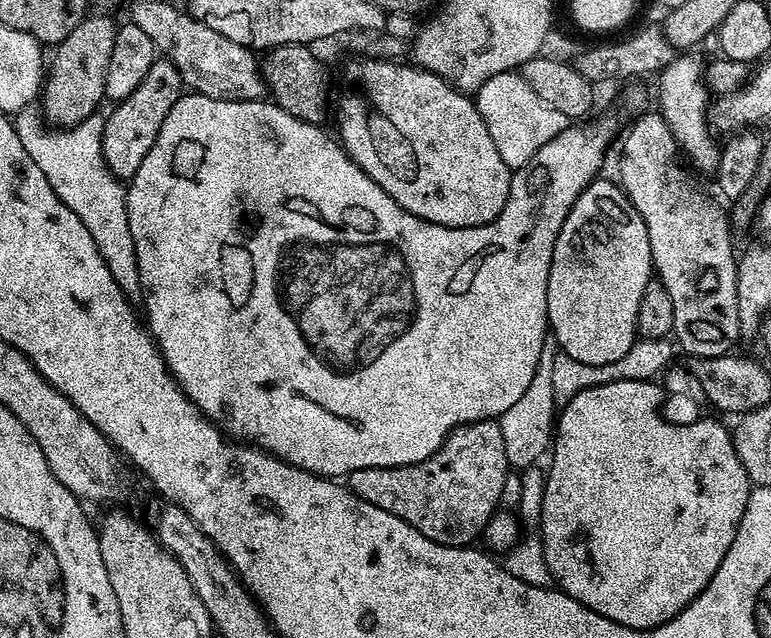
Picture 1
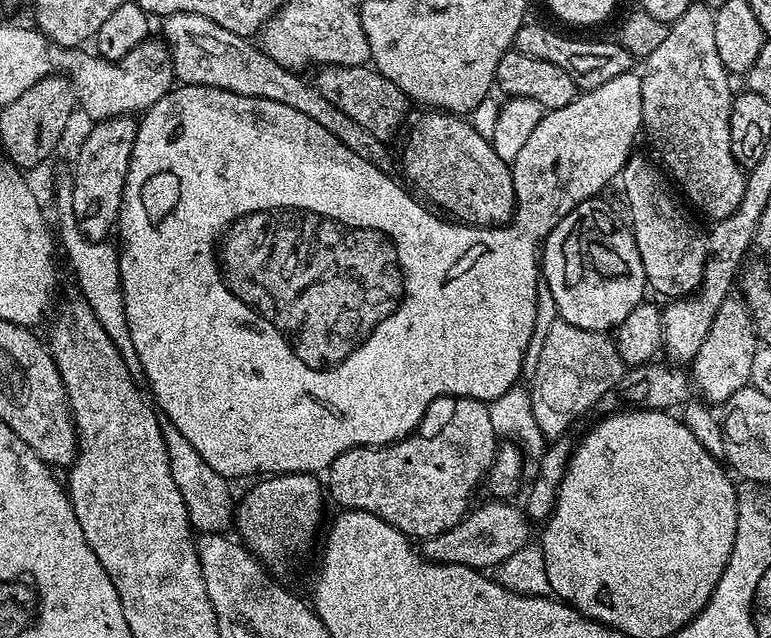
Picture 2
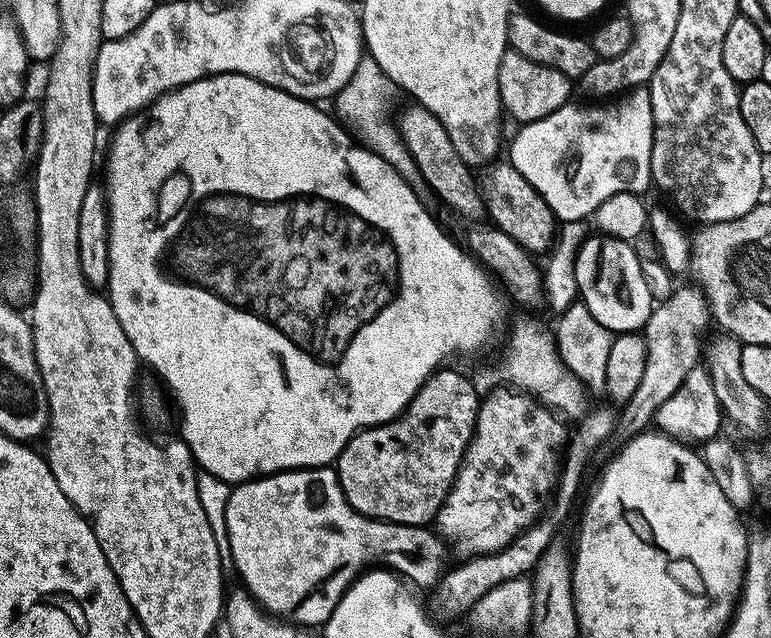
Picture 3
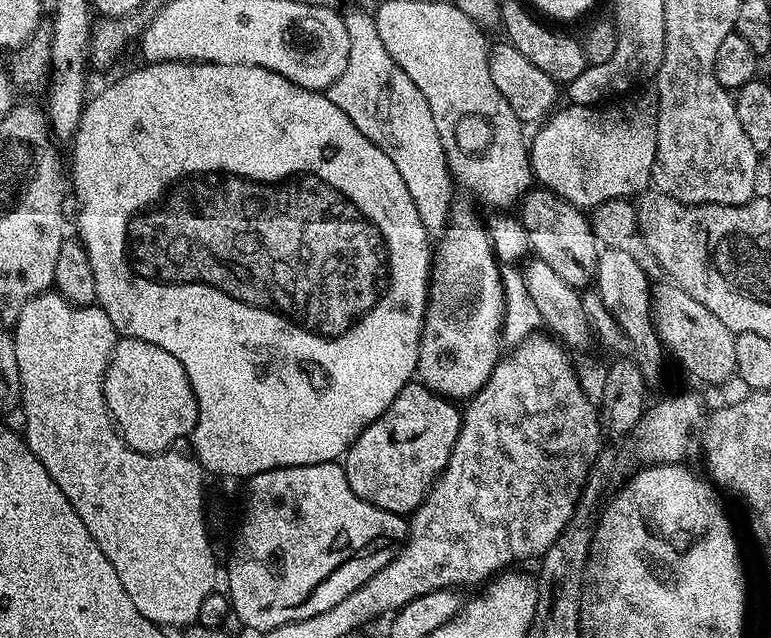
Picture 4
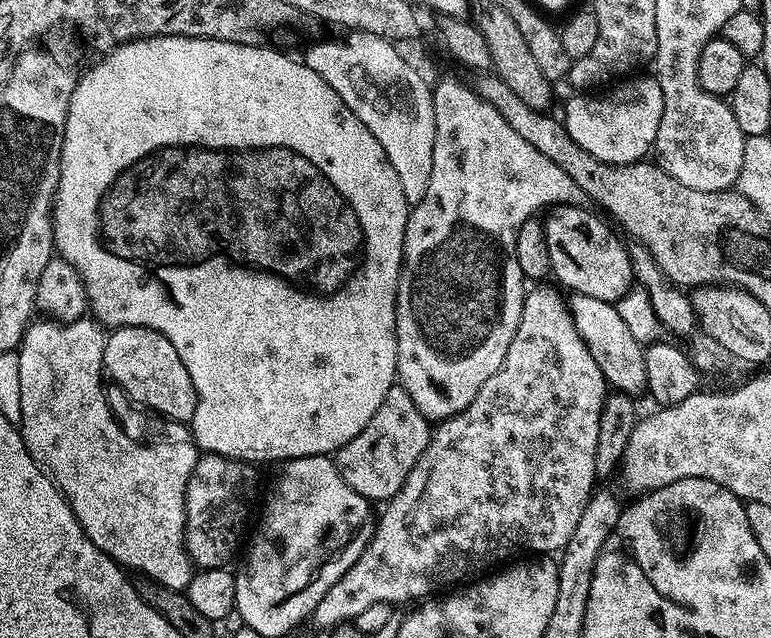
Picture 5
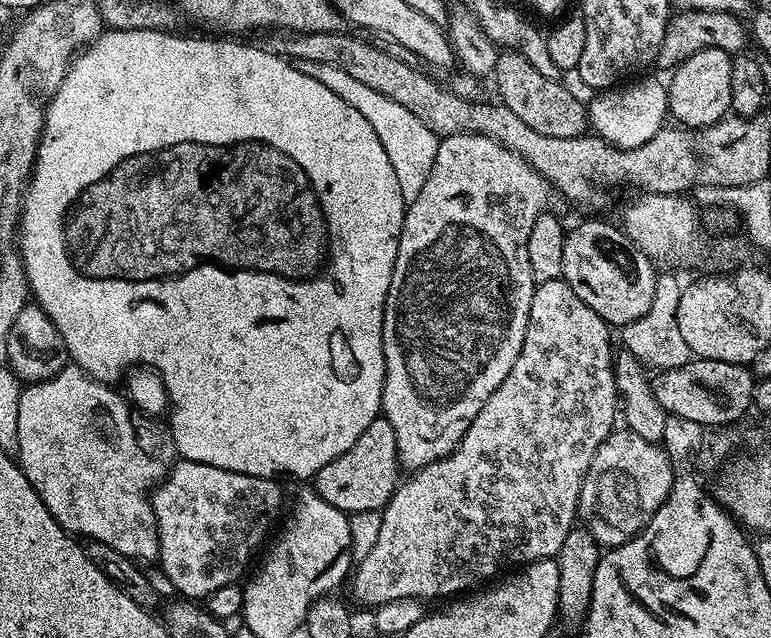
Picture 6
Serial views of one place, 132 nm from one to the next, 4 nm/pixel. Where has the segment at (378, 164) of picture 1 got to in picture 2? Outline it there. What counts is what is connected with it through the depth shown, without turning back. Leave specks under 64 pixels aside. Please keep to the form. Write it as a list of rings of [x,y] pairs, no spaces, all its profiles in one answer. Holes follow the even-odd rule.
[[[439,110],[425,111],[425,116],[416,124],[416,129],[408,136],[408,145],[404,148],[404,172],[413,180],[414,183],[434,202],[437,209],[445,208],[449,212],[449,217],[455,218],[457,221],[463,222],[468,226],[503,226],[511,221],[512,215],[516,210],[516,191],[514,190],[514,182],[512,181],[512,170],[510,164],[504,161],[495,153],[492,140],[487,135],[480,133],[472,124],[467,124],[465,117],[460,114],[450,112],[442,112]]]

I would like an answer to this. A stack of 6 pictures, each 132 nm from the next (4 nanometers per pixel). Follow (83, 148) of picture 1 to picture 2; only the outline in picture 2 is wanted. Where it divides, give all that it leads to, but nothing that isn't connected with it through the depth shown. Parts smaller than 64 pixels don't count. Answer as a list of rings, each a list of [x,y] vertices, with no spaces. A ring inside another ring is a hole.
[[[60,184],[56,188],[56,212],[60,215],[60,232],[58,240],[62,245],[62,252],[68,255],[68,264],[76,275],[76,284],[80,287],[79,295],[88,303],[90,310],[94,310],[94,318],[106,330],[110,337],[118,333],[127,335],[130,332],[130,322],[126,318],[126,302],[122,292],[122,274],[120,273],[120,254],[115,243],[110,244],[107,239],[100,241],[88,240],[79,228],[79,222],[74,212],[74,198],[72,184]]]

